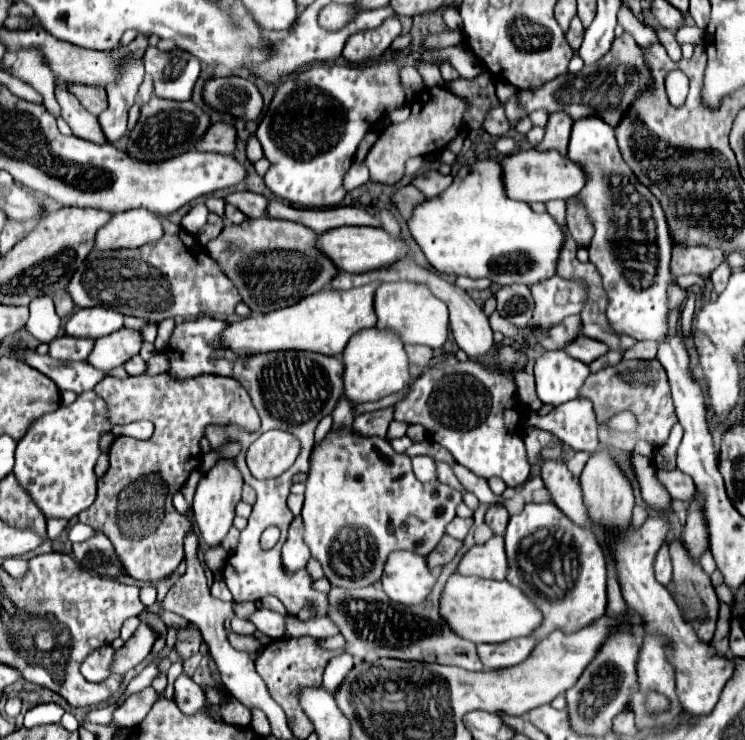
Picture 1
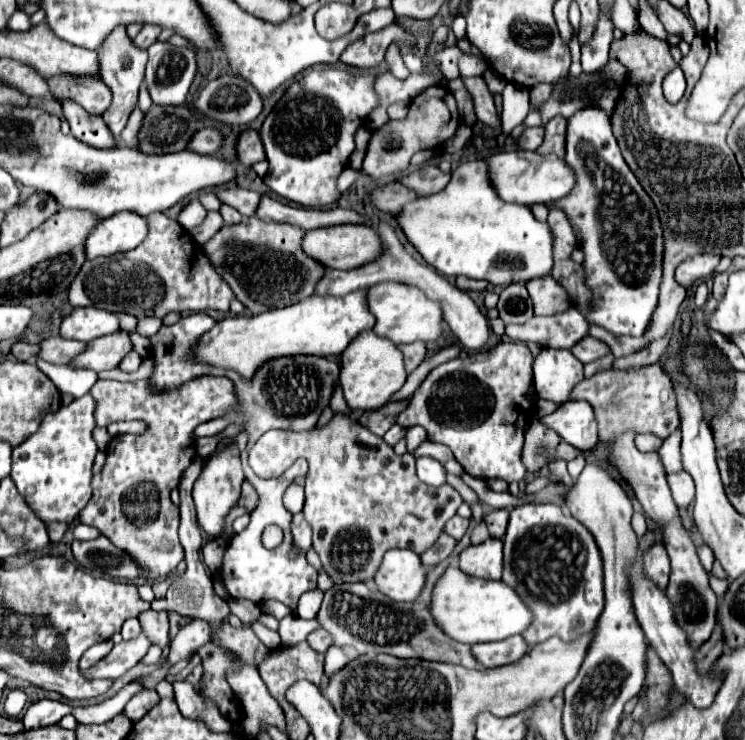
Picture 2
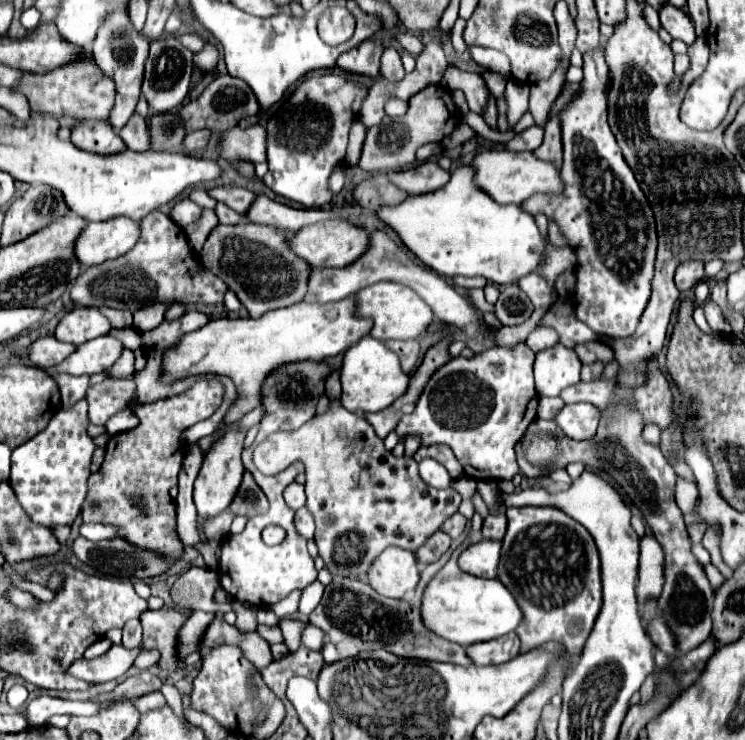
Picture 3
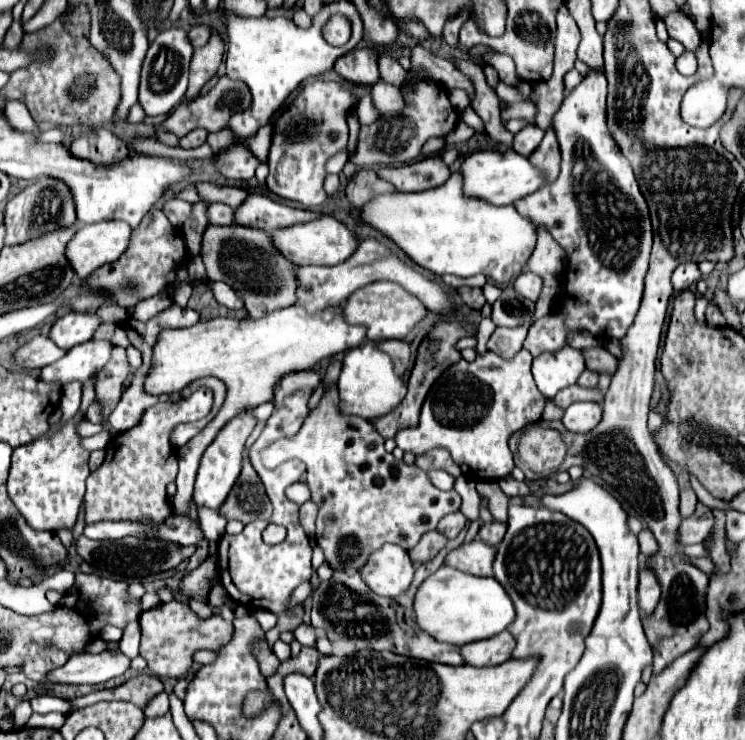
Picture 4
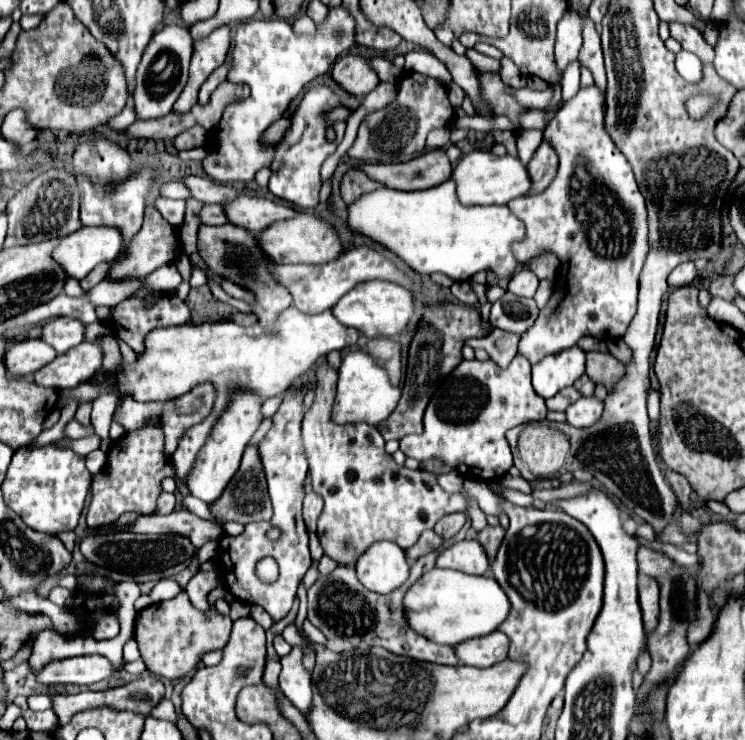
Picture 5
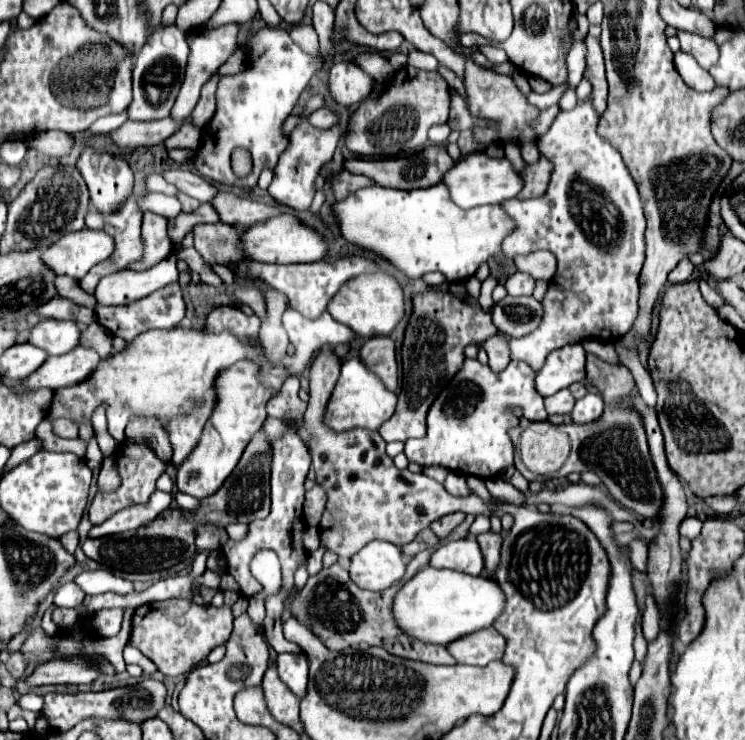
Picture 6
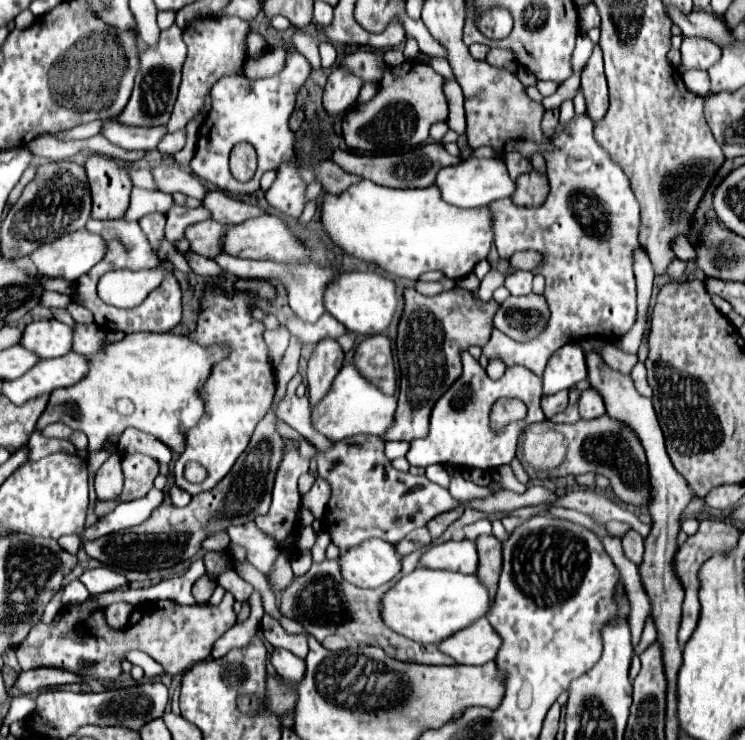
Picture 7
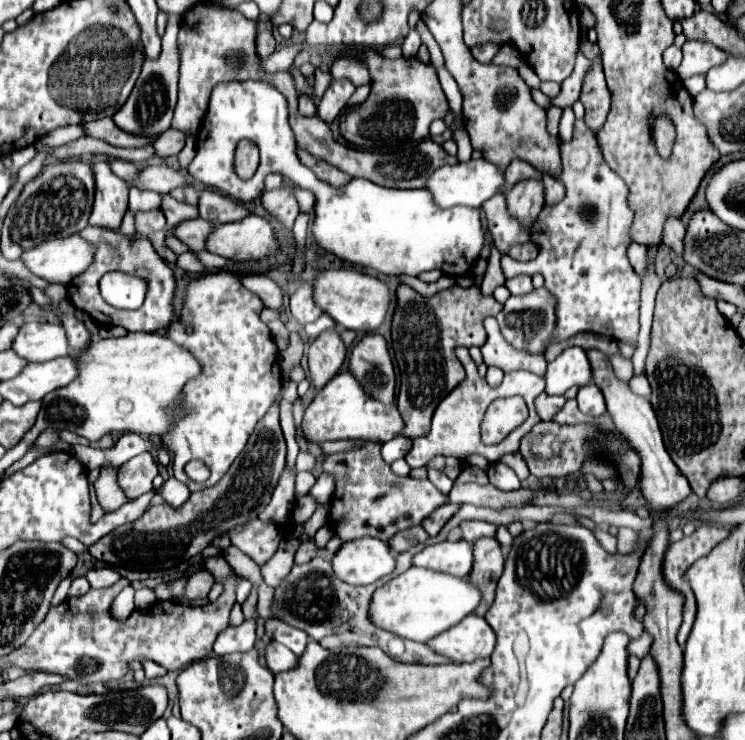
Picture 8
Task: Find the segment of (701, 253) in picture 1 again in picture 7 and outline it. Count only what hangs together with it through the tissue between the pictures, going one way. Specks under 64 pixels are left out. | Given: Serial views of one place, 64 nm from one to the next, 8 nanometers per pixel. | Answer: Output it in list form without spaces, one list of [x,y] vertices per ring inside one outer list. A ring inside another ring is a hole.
[[[676,260],[672,262],[672,268],[668,268],[668,278],[670,280],[682,280],[688,274],[688,262],[684,260]]]

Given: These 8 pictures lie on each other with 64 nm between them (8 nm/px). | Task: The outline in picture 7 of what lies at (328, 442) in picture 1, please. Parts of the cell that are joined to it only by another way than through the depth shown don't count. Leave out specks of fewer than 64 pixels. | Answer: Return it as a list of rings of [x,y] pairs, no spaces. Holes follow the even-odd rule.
[[[322,340],[316,344],[310,360],[308,360],[308,394],[310,394],[310,408],[314,410],[316,404],[328,394],[336,374],[342,368],[344,354],[336,340]],[[358,434],[332,442],[328,450],[316,450],[314,456],[318,464],[318,476],[330,484],[332,496],[324,514],[324,530],[330,534],[332,544],[344,554],[350,548],[360,546],[368,538],[382,538],[390,544],[398,544],[412,530],[426,526],[438,514],[450,512],[458,506],[468,506],[478,512],[512,512],[520,506],[554,502],[556,494],[548,492],[542,486],[530,486],[524,494],[510,490],[500,490],[484,500],[476,498],[470,502],[458,502],[450,492],[426,476],[412,476],[410,472],[400,472],[392,468],[390,460],[384,454],[384,440],[380,436]]]

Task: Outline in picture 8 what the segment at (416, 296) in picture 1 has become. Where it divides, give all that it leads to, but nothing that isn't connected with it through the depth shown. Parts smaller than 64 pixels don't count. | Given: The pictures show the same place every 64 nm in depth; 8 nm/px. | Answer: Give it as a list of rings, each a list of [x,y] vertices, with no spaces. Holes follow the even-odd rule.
[[[354,268],[340,270],[320,270],[316,274],[316,304],[330,314],[338,326],[354,332],[374,332],[378,330],[388,314],[390,288],[384,280],[358,272]]]

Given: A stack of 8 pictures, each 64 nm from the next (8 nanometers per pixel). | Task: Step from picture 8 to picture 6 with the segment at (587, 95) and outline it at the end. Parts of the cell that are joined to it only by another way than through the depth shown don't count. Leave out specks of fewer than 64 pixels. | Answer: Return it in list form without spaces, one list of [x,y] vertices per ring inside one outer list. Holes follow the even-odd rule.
[[[586,36],[584,40],[586,44],[586,72],[584,76],[590,78],[592,82],[592,96],[594,96],[594,104],[598,112],[604,112],[606,108],[606,76],[604,76],[604,58],[602,58],[602,48],[598,38],[594,36]]]

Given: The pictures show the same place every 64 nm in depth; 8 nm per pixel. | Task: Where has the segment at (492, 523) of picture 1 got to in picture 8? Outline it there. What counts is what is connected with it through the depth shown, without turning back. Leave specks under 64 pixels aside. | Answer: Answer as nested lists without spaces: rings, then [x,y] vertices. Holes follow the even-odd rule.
[[[480,538],[474,542],[474,568],[470,572],[470,580],[480,588],[484,596],[480,608],[476,610],[478,616],[484,616],[494,602],[494,592],[502,574],[502,566],[504,556],[496,538]]]

